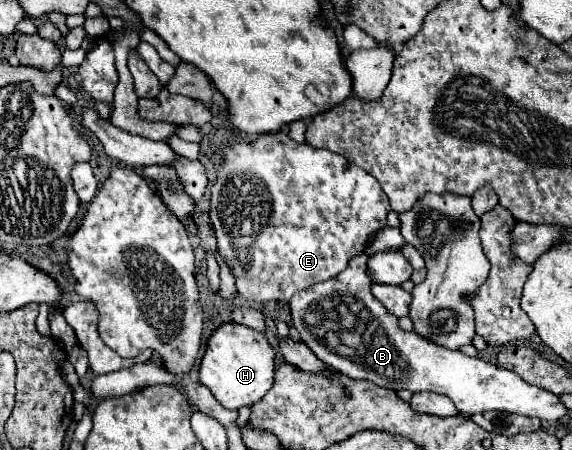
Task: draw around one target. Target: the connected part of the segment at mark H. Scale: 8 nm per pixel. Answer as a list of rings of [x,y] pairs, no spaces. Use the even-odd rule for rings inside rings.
[[[222,323],[208,339],[200,363],[200,383],[212,391],[216,401],[226,409],[240,409],[260,401],[274,381],[274,347],[262,331],[248,329],[240,323]]]

